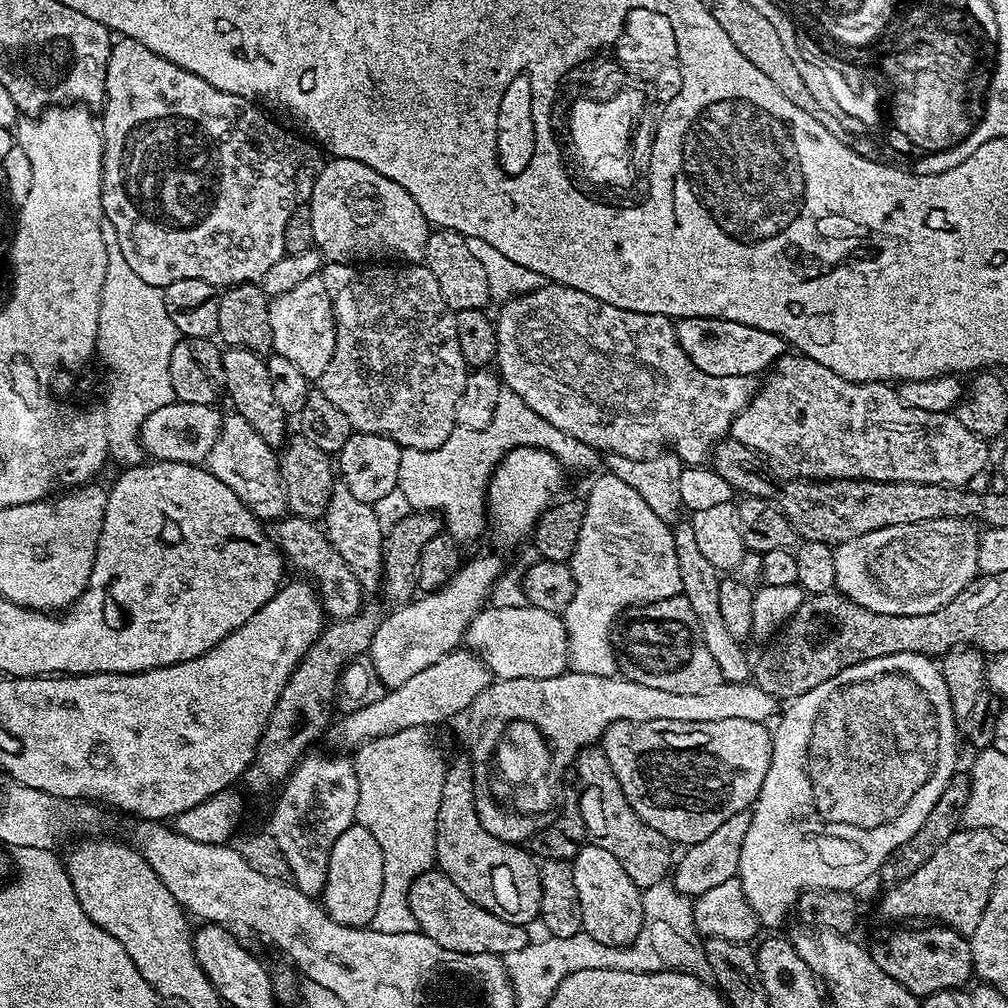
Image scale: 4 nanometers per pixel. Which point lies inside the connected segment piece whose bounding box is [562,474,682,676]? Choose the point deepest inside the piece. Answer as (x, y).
(626, 555)

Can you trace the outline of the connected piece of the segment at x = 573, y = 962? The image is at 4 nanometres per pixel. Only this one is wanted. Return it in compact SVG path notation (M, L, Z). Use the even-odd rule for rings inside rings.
M655 884L642 892L642 930L638 938L621 951L614 946L602 946L581 930L574 938L548 936L537 942L529 942L522 950L502 957L504 968L518 998L537 996L546 1002L560 983L578 970L606 970L624 968L627 972L685 972L700 980L711 979L710 962L706 962L704 940L694 926L693 901L682 895L675 884Z

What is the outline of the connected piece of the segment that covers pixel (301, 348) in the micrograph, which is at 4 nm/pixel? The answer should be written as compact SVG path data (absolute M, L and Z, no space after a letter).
M317 274L306 278L306 282L294 286L294 290L281 296L271 297L268 309L272 331L272 352L294 362L294 366L302 370L302 374L309 382L319 381L326 366L330 366L336 341L336 319L323 275Z

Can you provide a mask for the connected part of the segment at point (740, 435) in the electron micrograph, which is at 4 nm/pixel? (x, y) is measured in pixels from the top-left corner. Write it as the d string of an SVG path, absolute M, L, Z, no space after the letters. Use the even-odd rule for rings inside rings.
M785 354L776 361L774 367L767 373L765 384L759 385L758 391L753 395L752 400L734 418L732 423L731 439L742 442L750 446L765 461L777 464L781 468L781 473L787 474L792 478L802 480L873 480L874 482L922 482L923 484L945 484L948 488L963 488L968 485L970 478L974 474L985 471L988 464L989 445L980 437L975 436L952 412L931 412L930 410L918 410L914 406L906 406L900 401L900 393L895 387L889 386L884 382L875 384L855 384L853 380L842 378L834 374L826 366L814 362L809 356L799 354Z

